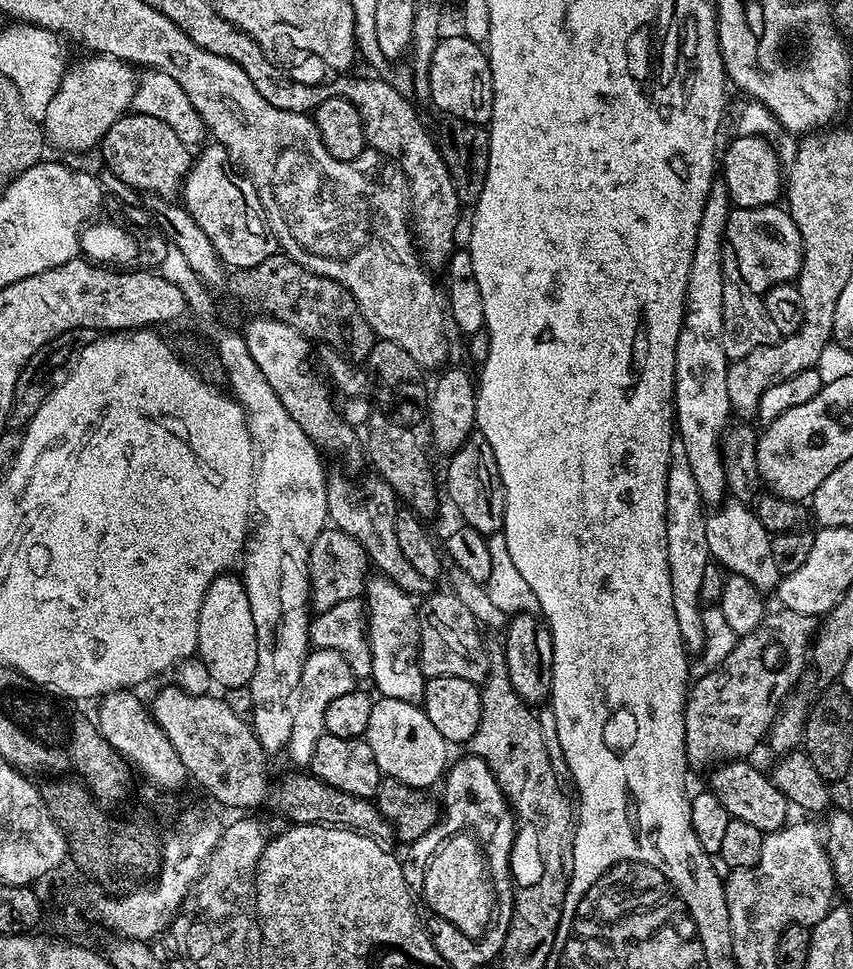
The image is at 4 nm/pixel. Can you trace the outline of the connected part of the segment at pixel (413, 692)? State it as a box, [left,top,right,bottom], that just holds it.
[366,575,426,704]

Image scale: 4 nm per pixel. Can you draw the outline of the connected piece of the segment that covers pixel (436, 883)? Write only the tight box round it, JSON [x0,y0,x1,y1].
[420,833,495,939]

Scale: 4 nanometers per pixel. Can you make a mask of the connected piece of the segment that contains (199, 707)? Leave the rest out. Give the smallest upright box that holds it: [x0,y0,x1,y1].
[150,686,269,808]

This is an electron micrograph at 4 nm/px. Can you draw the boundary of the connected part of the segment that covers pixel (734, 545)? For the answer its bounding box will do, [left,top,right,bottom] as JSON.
[704,500,782,591]

